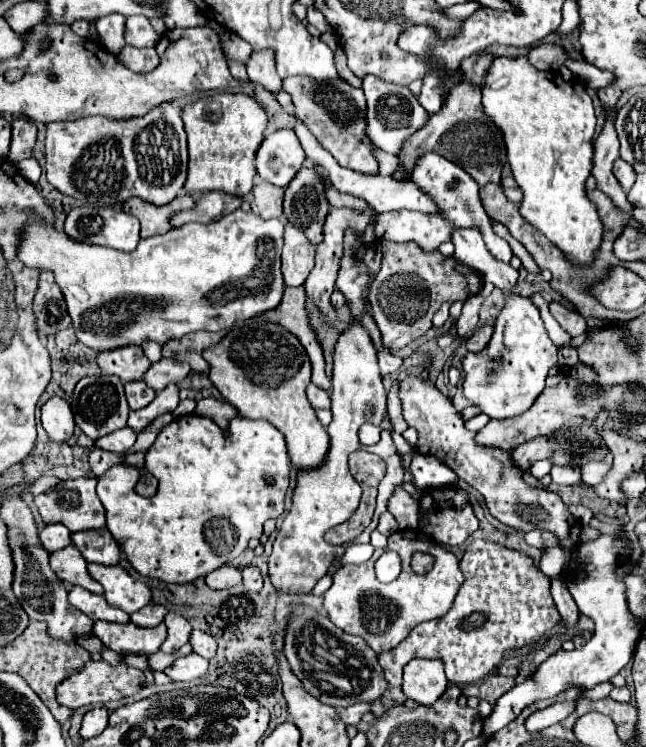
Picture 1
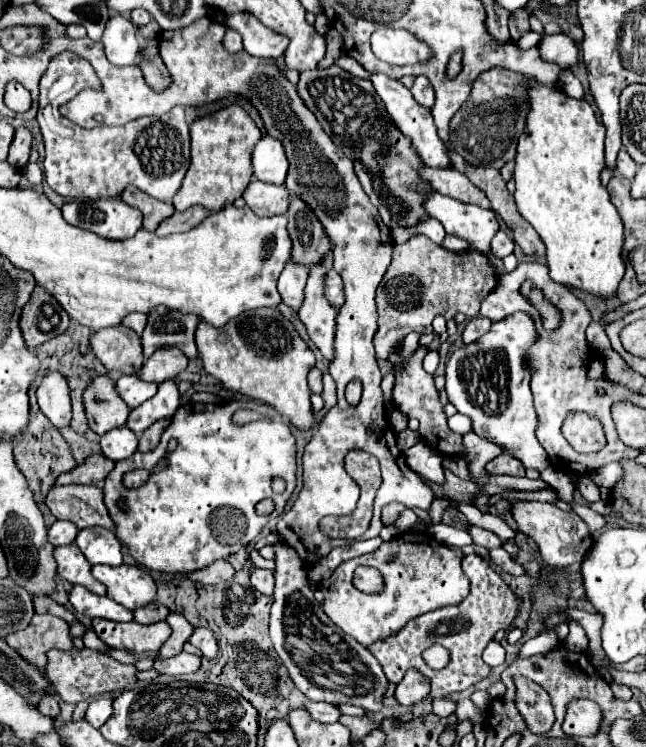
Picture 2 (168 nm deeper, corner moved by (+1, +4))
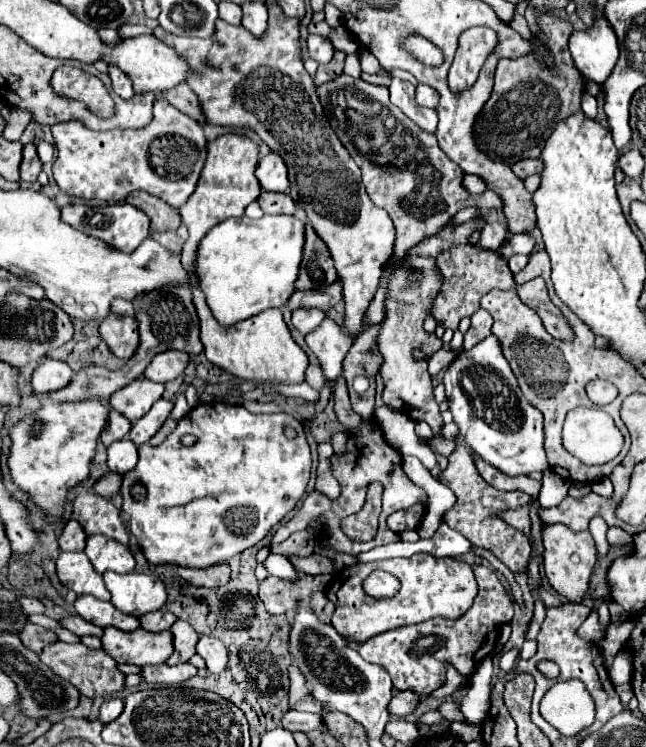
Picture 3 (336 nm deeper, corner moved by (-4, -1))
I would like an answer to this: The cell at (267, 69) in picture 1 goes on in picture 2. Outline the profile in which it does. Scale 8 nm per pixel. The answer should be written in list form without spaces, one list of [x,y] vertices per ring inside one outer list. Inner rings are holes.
[[[248,13],[228,15],[226,25],[234,27],[242,35],[244,49],[254,57],[266,57],[266,59],[282,57],[290,41],[286,35],[280,35],[264,27],[254,15]]]

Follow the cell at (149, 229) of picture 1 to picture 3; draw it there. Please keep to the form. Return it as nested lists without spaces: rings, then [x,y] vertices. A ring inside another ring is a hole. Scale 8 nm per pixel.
[[[131,192],[127,196],[127,204],[139,208],[151,218],[151,232],[165,232],[165,230],[175,230],[181,224],[181,216],[177,210],[173,210],[169,204],[163,200],[145,194],[145,192]]]

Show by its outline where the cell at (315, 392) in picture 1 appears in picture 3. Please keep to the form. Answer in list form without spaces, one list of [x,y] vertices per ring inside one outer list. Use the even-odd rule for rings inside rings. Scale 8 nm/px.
[[[309,364],[309,368],[307,368],[305,376],[307,376],[307,384],[309,384],[311,388],[315,388],[315,390],[321,390],[321,388],[325,386],[323,370],[321,370],[319,366],[313,366],[313,364]]]

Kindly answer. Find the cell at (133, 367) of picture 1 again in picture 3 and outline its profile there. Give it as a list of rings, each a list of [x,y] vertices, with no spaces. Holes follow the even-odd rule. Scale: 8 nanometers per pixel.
[[[109,314],[109,318],[105,318],[99,326],[99,334],[107,342],[109,350],[121,360],[133,358],[139,348],[139,332],[133,318]]]

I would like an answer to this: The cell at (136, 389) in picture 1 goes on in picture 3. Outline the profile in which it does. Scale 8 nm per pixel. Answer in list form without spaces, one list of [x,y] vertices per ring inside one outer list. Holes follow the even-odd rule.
[[[143,378],[143,380],[133,380],[125,388],[117,390],[109,398],[109,402],[111,402],[111,408],[127,416],[131,422],[137,422],[141,416],[145,416],[151,410],[151,406],[161,396],[163,396],[163,384]]]

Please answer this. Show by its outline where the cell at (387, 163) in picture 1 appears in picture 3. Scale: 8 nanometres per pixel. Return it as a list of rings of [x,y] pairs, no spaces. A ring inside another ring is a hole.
[[[465,174],[465,176],[463,176],[463,188],[465,188],[469,194],[483,194],[483,192],[485,192],[485,182],[483,182],[479,176]]]

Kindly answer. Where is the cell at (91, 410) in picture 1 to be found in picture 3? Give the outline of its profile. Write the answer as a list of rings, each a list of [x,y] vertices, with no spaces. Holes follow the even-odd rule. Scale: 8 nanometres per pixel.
[[[111,408],[109,410],[109,418],[107,418],[107,428],[101,434],[101,440],[107,446],[107,444],[111,444],[115,440],[125,438],[129,430],[131,430],[131,422],[125,416],[121,416],[121,412],[117,412],[117,410]]]

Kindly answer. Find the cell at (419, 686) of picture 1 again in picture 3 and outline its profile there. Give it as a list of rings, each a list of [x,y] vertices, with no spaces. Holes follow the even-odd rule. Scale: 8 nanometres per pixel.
[[[403,690],[393,696],[389,704],[389,712],[395,716],[409,716],[415,712],[417,706],[419,706],[419,694],[415,694],[413,690]]]

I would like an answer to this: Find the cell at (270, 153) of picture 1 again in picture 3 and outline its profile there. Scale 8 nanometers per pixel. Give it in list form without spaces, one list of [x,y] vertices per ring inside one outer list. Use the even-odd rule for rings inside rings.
[[[269,152],[267,156],[263,156],[257,164],[257,172],[255,172],[259,184],[263,190],[269,192],[285,192],[289,188],[289,180],[287,180],[287,166],[281,160],[279,154]]]

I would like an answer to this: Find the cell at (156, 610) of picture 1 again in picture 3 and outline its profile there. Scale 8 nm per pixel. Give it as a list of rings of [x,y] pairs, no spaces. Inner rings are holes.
[[[157,610],[157,612],[149,612],[149,614],[141,616],[141,628],[149,630],[149,632],[161,632],[161,630],[169,630],[175,620],[177,618],[171,612]]]

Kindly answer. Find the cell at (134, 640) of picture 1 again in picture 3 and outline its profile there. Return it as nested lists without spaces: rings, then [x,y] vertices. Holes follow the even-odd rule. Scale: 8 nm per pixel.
[[[105,628],[103,636],[103,650],[115,660],[135,660],[127,664],[149,666],[149,664],[163,664],[173,654],[173,634],[165,632],[147,632],[137,628],[133,632],[123,632],[117,628]]]

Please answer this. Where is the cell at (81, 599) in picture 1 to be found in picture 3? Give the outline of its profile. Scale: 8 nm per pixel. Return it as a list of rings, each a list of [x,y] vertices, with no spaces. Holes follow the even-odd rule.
[[[81,594],[75,600],[75,610],[83,620],[87,620],[95,626],[101,626],[101,628],[107,628],[107,626],[113,626],[113,628],[119,628],[119,630],[139,628],[137,616],[129,616],[129,614],[117,610],[111,602],[101,602],[101,600],[97,600],[89,594]],[[127,624],[135,624],[135,628],[127,626]]]

